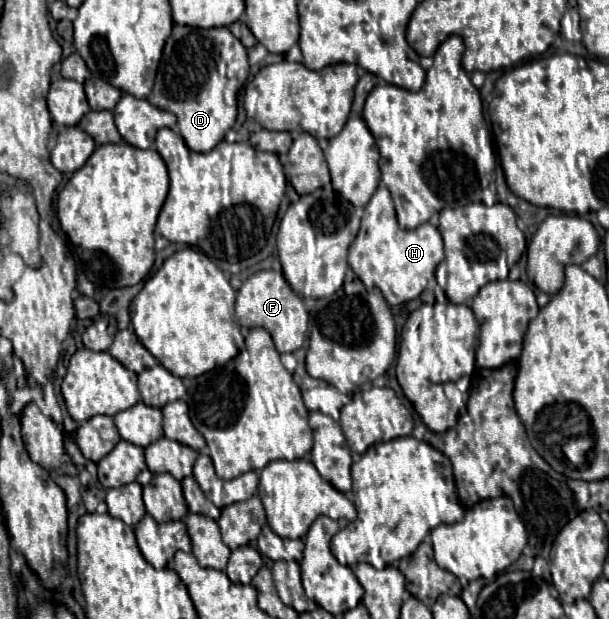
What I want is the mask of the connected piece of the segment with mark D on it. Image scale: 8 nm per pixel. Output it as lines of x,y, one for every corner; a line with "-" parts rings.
175,24
161,60
163,64
159,64
157,80
147,100
177,116
179,132
191,150
213,150
225,138
225,132
233,128
237,118
237,93
249,76
245,46
233,36
229,27
199,30

